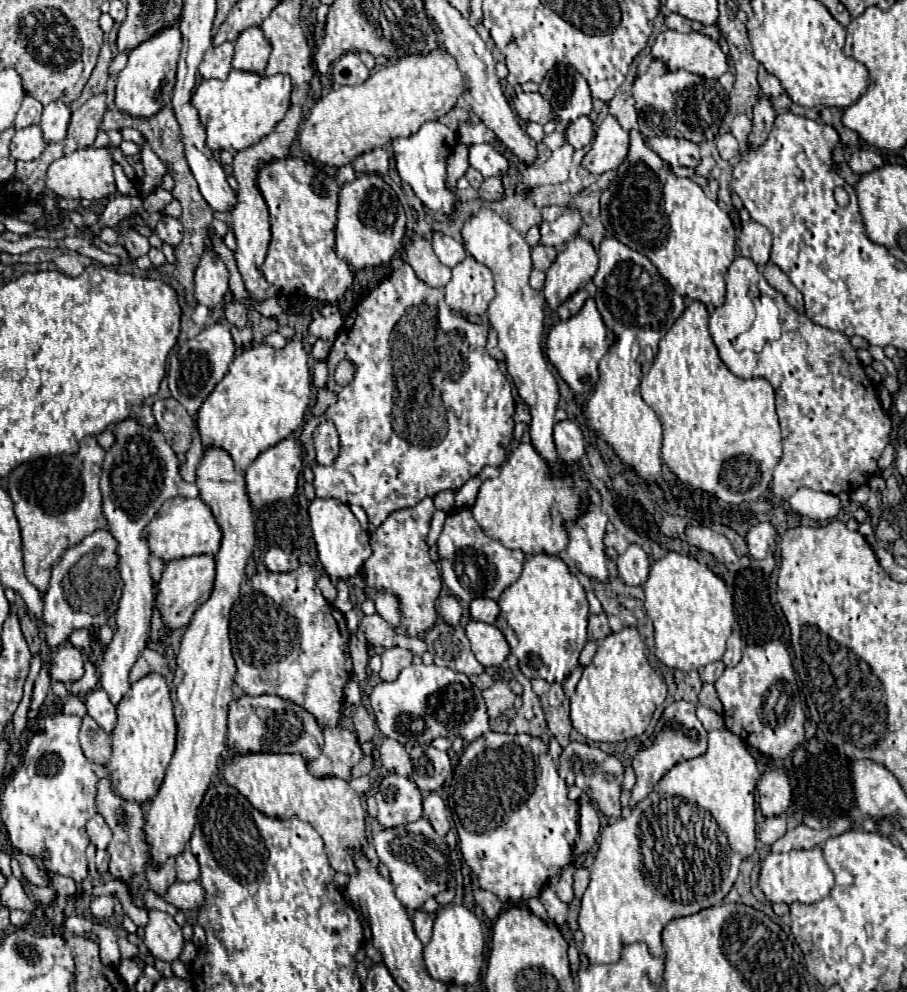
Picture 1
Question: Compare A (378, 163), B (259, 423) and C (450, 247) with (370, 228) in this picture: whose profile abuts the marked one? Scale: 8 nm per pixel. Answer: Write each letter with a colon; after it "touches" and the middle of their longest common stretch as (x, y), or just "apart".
A: touches (372, 173)
B: apart
C: apart

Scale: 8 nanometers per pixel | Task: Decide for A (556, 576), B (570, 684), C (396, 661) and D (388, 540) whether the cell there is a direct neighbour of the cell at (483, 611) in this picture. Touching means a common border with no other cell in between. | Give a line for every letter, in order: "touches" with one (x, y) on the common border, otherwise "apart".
A: touches (499, 611)
B: apart
C: apart
D: apart

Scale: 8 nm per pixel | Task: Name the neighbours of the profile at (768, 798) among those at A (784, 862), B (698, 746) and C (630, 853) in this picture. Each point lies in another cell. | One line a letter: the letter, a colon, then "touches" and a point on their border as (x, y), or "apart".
A: apart
B: apart
C: touches (755, 790)

